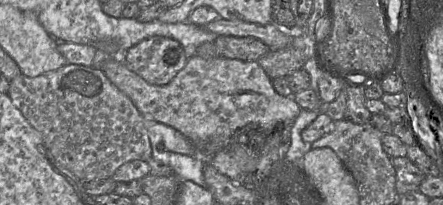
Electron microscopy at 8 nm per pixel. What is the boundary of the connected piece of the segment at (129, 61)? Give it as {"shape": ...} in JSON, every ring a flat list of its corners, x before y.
{"shape":[[163,36,140,41,120,58,131,71,152,85,171,82,188,60,178,41]]}

